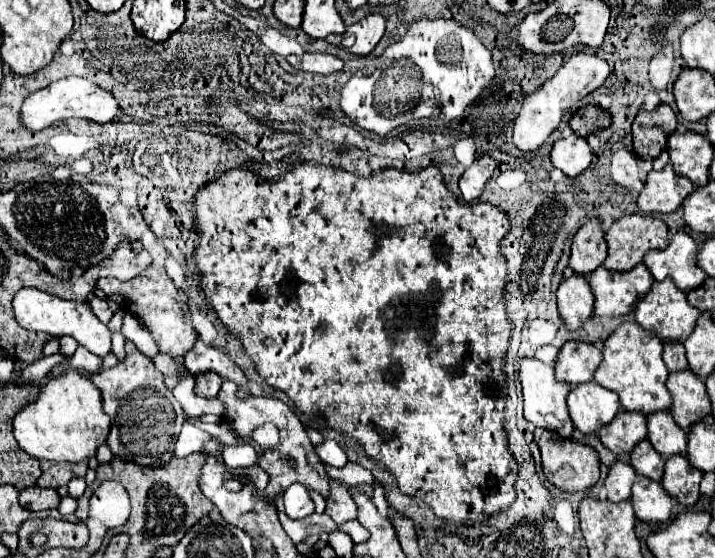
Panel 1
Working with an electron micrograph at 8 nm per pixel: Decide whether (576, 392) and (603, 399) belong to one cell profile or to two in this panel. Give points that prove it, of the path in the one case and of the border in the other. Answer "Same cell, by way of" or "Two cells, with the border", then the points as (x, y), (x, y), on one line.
Same cell, by way of (590, 387)

